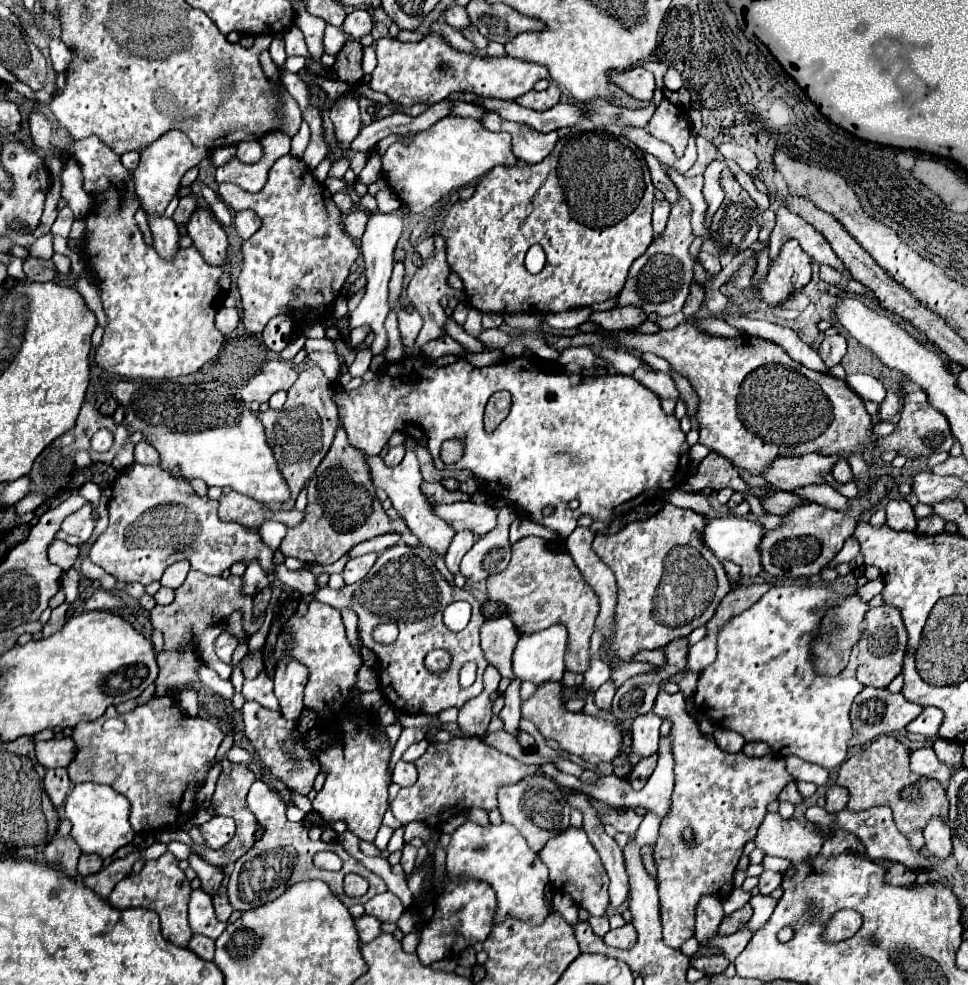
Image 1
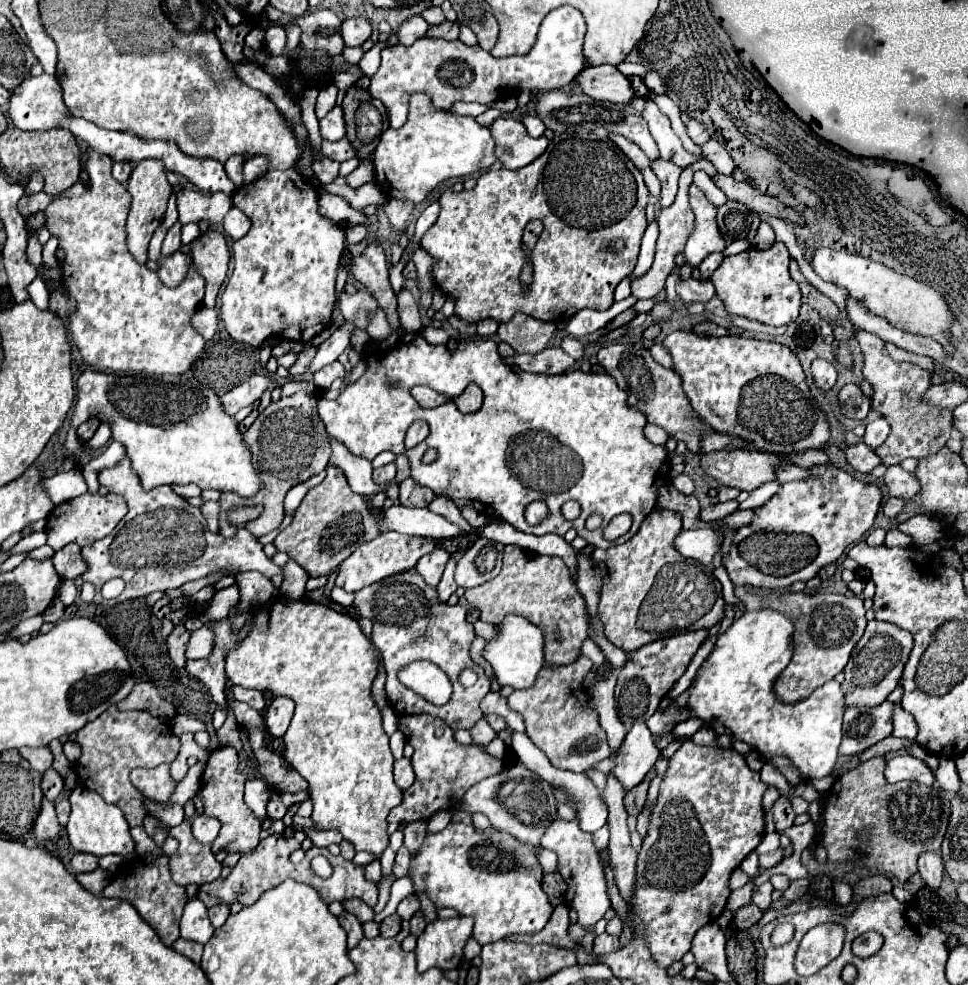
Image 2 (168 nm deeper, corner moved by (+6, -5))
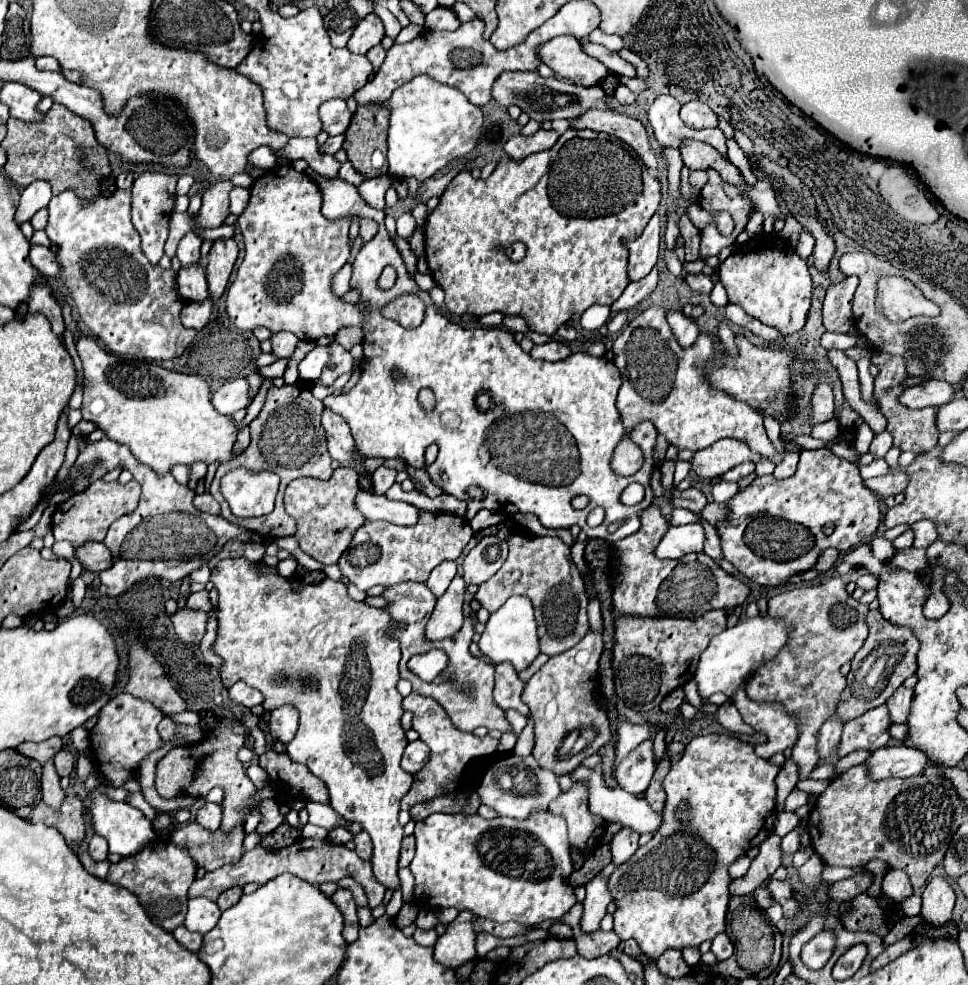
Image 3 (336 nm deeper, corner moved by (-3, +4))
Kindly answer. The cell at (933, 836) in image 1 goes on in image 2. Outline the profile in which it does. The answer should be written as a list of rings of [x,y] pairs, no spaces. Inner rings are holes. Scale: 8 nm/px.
[[[923,851],[919,855],[919,873],[931,889],[937,889],[943,877],[943,859],[937,851]]]

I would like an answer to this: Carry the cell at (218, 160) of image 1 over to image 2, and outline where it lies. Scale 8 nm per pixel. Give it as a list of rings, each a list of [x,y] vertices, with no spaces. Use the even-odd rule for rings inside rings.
[[[231,155],[227,161],[225,161],[225,173],[227,177],[237,185],[241,187],[243,185],[243,177],[241,177],[241,169],[243,169],[243,157],[241,155]]]

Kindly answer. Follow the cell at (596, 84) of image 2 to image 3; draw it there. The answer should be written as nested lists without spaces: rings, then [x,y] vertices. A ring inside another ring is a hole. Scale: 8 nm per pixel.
[[[558,36],[540,44],[538,56],[556,76],[582,86],[594,86],[608,76],[606,66],[588,56],[574,36]]]

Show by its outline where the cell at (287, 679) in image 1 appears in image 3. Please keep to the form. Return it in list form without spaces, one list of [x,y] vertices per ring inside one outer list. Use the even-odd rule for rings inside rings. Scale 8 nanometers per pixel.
[[[294,706],[276,708],[270,714],[270,720],[268,720],[270,736],[274,740],[280,740],[282,744],[288,744],[296,736],[296,726],[298,726],[298,712],[294,710]]]

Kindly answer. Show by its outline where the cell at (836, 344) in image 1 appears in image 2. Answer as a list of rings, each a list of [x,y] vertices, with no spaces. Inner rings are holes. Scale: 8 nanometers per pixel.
[[[815,359],[811,365],[811,373],[815,379],[815,385],[823,391],[829,391],[837,379],[837,371],[833,367],[833,361],[829,359]]]

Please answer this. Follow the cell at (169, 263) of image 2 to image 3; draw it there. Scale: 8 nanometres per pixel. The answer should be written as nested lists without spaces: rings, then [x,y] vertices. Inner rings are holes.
[[[200,264],[190,268],[180,268],[178,272],[178,294],[188,302],[204,302],[210,298],[206,274]]]

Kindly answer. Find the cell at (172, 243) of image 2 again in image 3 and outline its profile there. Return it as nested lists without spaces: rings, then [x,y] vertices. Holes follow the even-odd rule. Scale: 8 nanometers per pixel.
[[[194,232],[186,234],[186,236],[180,240],[176,256],[178,256],[182,268],[200,264],[200,246],[202,246],[202,238],[200,238],[198,234],[194,234]]]

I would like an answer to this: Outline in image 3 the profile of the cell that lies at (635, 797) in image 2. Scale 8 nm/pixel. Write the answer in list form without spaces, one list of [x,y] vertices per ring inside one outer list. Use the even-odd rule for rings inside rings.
[[[660,729],[653,739],[653,751],[655,756],[655,763],[658,764],[666,752],[665,736],[667,729]]]

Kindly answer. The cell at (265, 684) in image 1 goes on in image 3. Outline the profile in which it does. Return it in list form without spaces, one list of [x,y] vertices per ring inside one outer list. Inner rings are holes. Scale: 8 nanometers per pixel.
[[[236,682],[230,690],[228,690],[230,698],[234,700],[234,704],[244,706],[244,708],[252,708],[256,704],[262,704],[262,694],[250,686],[246,686],[244,682]]]

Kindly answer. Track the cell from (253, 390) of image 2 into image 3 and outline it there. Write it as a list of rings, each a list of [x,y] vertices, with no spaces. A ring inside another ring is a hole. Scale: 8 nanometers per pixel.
[[[246,380],[226,382],[220,390],[216,390],[212,394],[212,406],[224,416],[230,416],[236,410],[246,408],[248,402],[250,402],[250,398],[248,398],[248,382]]]

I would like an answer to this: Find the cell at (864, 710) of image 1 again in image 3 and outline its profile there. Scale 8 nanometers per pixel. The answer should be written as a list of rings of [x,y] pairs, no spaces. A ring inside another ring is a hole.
[[[878,706],[868,710],[864,716],[850,720],[844,730],[838,744],[838,758],[856,752],[856,750],[878,750],[886,746],[890,734],[888,734],[890,716],[886,706]]]

